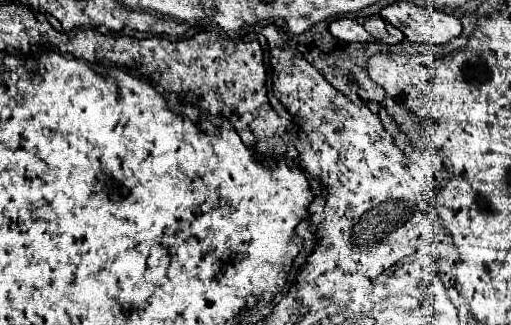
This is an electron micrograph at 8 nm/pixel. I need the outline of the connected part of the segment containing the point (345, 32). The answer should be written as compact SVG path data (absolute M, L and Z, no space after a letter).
M339 18L333 20L329 24L329 32L345 42L369 42L369 40L377 40L373 38L365 28L365 18Z

